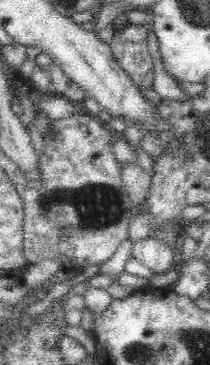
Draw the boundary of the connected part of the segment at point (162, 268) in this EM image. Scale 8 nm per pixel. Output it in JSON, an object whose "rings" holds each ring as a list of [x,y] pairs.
{"rings":[[[152,236],[133,241],[131,255],[138,262],[150,268],[153,274],[166,273],[175,264],[172,246]]]}

